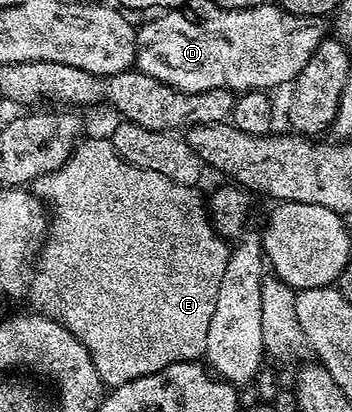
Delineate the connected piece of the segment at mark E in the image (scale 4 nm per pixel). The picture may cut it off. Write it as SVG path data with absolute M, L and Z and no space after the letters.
M80 139L72 150L68 160L55 172L40 176L33 184L33 191L44 204L53 209L49 220L49 235L39 249L37 267L34 269L29 285L29 297L36 304L38 311L44 316L58 320L87 347L93 358L93 366L97 366L97 374L101 374L104 385L108 389L121 386L125 382L133 382L137 378L145 378L154 372L165 370L165 366L173 366L177 362L199 362L207 355L207 335L209 322L213 319L213 306L217 298L217 290L221 286L221 274L227 269L229 244L220 236L211 222L205 196L195 186L179 184L175 180L165 178L165 174L146 172L144 168L125 162L117 154L110 139Z

